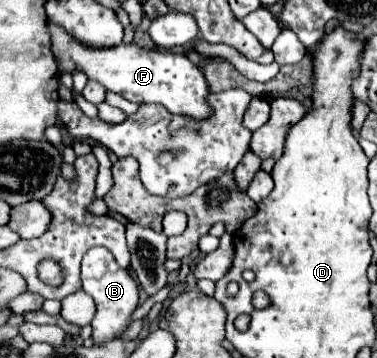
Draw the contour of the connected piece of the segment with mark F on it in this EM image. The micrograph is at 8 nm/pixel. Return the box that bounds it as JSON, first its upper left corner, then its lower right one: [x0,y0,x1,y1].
[48,25,210,117]

